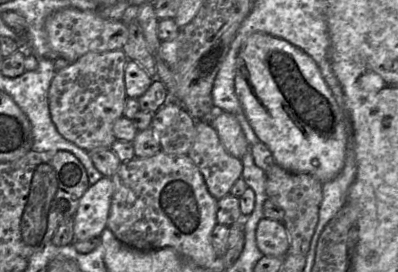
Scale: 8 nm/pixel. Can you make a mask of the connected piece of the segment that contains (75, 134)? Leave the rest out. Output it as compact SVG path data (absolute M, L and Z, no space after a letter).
M123 49L88 52L55 72L48 91L48 106L51 119L62 137L87 152L97 147L112 147L116 140L113 125L123 116L128 98L125 89L127 61Z

